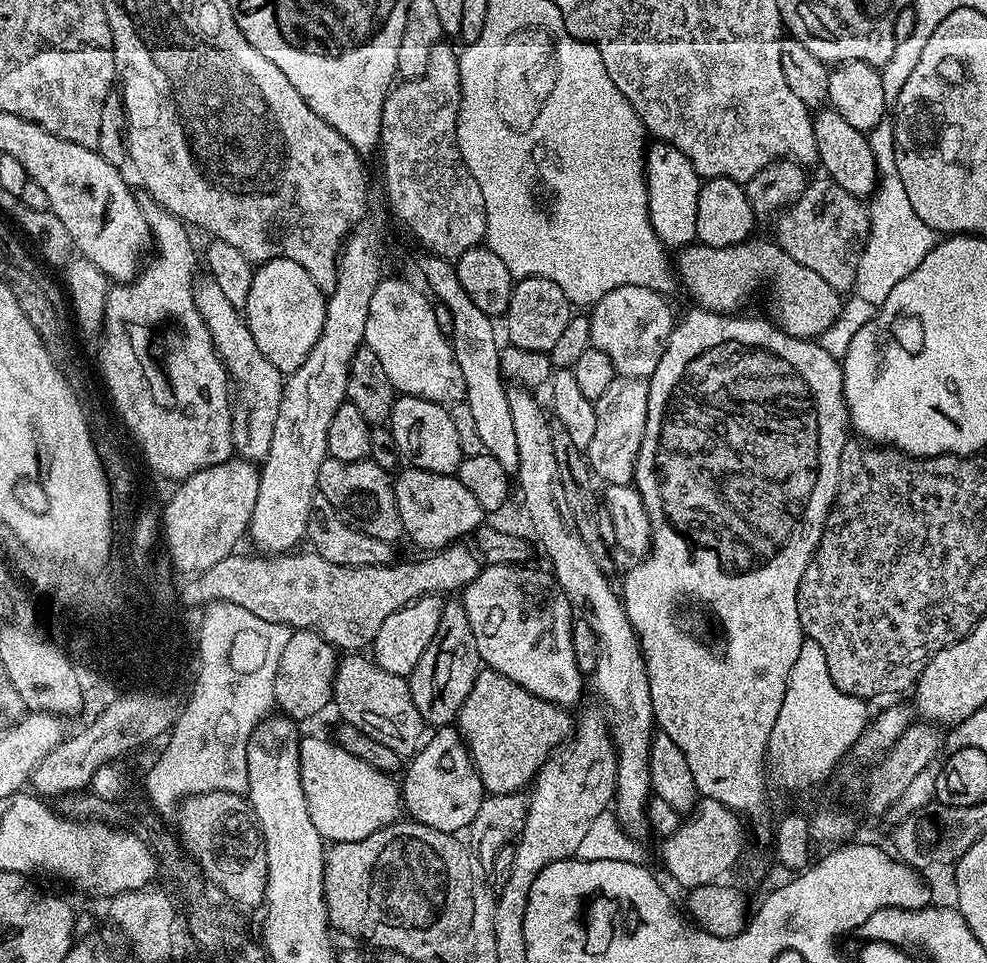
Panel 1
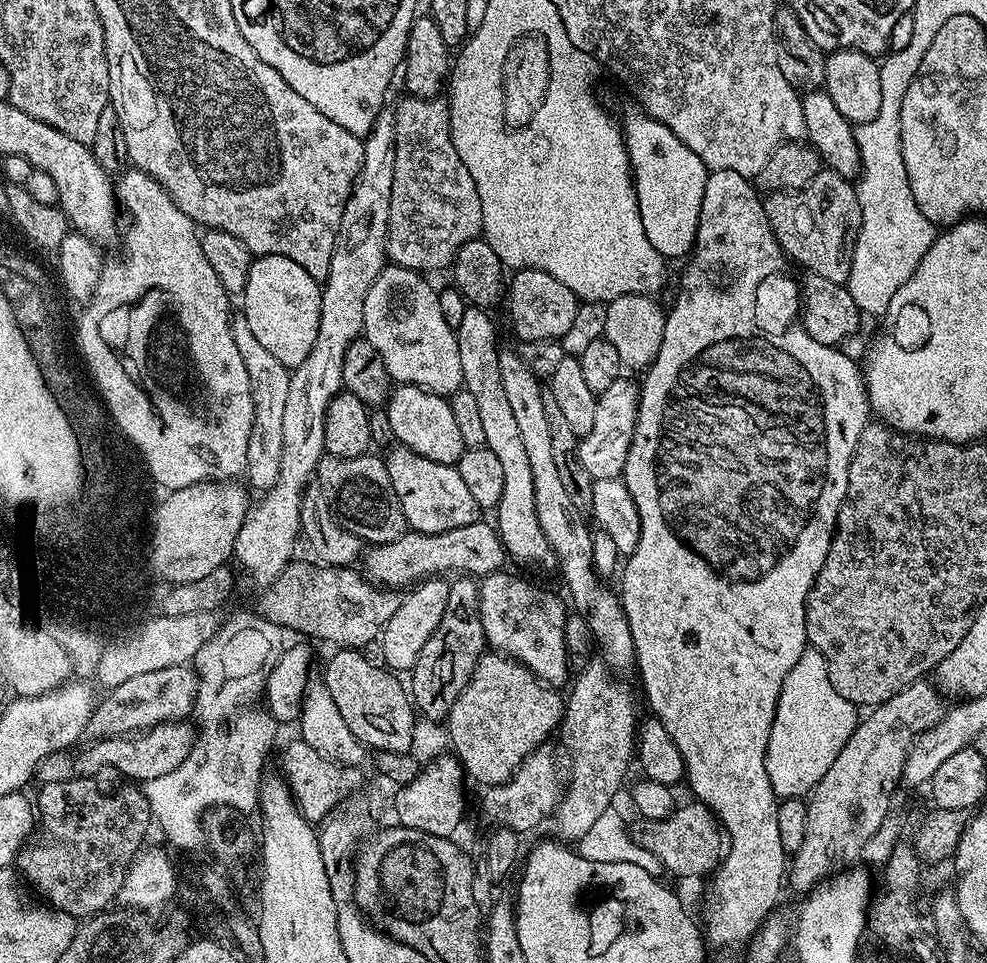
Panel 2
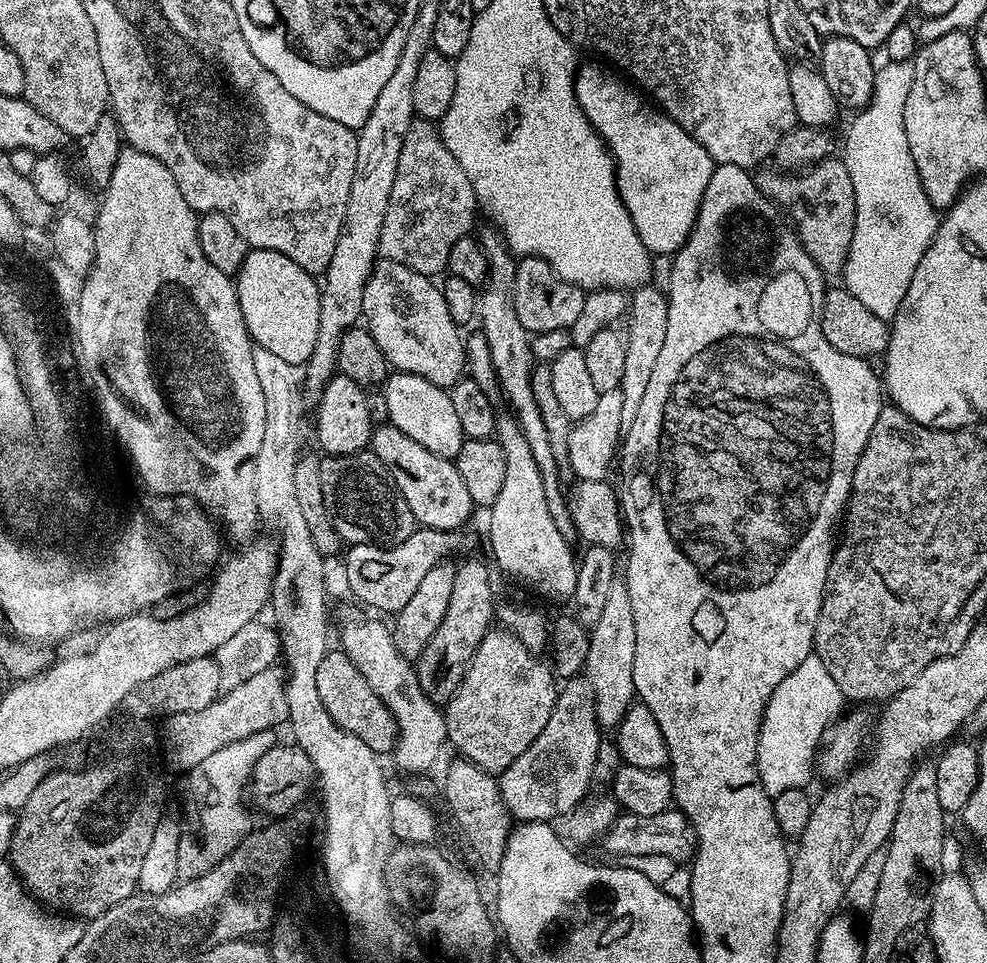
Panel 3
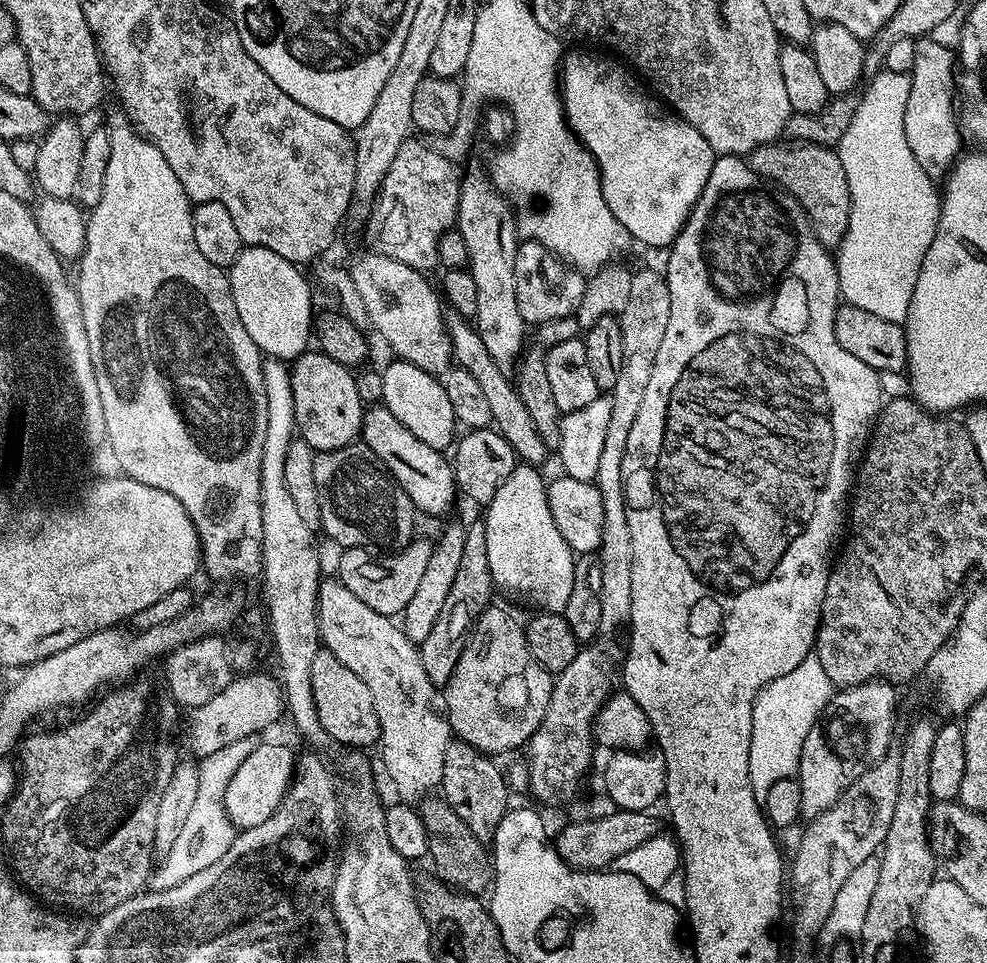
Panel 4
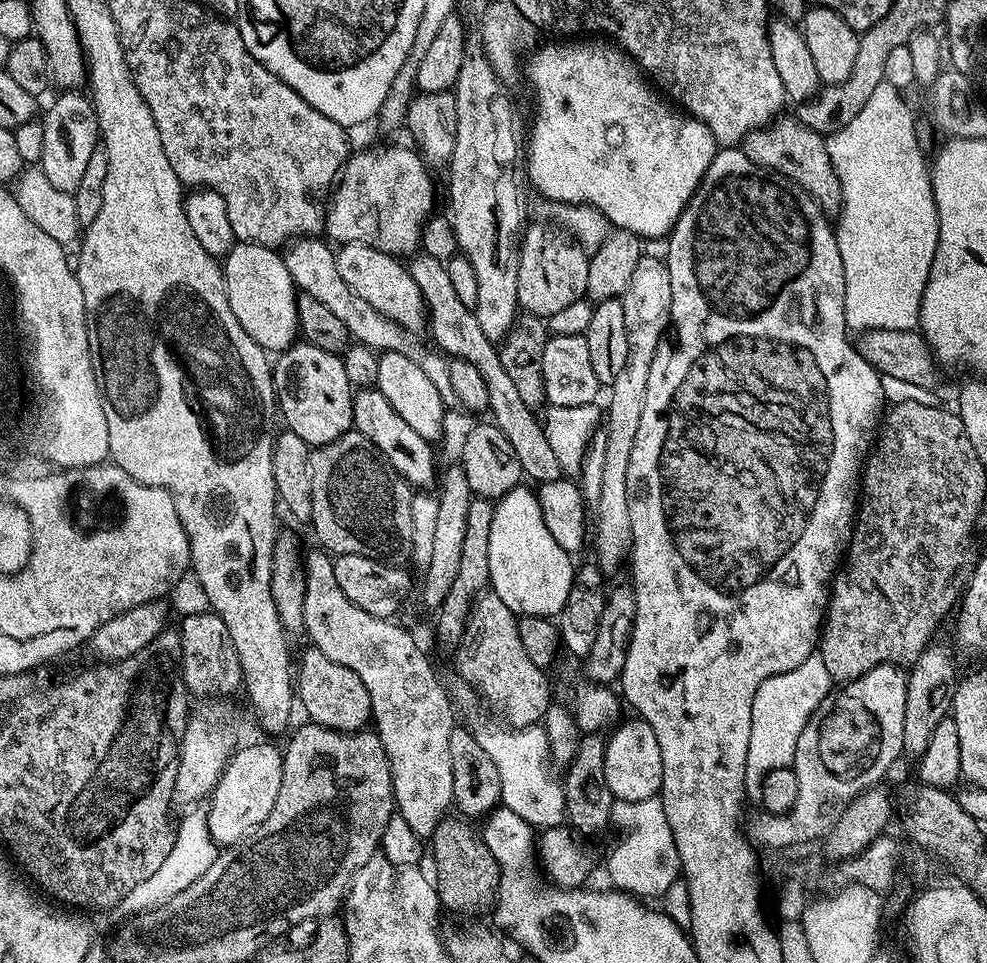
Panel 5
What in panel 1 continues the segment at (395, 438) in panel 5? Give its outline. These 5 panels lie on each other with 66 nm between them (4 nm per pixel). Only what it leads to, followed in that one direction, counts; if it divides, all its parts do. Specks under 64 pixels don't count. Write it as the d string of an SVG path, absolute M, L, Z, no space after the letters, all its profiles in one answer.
M408 466L395 473L392 489L398 506L398 518L404 527L404 536L412 539L418 547L428 548L424 550L439 550L463 541L467 532L468 535L475 533L485 523L486 514L482 506L478 506L474 494L470 494L470 490L462 486L455 474L443 476Z

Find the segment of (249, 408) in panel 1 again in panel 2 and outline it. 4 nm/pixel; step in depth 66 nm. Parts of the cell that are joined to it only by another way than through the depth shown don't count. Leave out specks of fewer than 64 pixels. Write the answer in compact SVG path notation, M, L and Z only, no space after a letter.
M243 318L232 320L232 333L234 346L238 346L242 354L246 374L250 374L256 411L250 430L250 446L246 450L246 480L253 489L267 490L274 486L282 466L282 410L286 407L286 394L290 391L290 370L282 366L282 362L278 362L278 358L274 358L274 354L270 354L270 350L258 342L258 338L254 338L254 333Z

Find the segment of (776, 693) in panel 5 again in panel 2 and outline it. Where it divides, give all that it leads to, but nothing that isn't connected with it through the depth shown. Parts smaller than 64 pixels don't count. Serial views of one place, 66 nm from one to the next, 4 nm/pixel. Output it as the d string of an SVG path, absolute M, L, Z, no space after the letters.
M811 646L805 648L802 658L794 662L794 670L790 670L782 682L782 690L764 755L766 774L770 774L770 786L778 798L804 798L811 793L822 778L822 774L826 774L826 770L834 766L834 758L838 758L842 746L846 746L850 734L858 723L856 712L858 712L857 705L842 698L842 694L834 690L830 682L830 674L824 670L822 654L818 654L818 650Z

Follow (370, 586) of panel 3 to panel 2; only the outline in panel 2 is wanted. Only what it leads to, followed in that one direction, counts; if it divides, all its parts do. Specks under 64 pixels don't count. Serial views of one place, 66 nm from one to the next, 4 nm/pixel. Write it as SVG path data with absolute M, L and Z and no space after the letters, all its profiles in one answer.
M477 520L469 526L455 527L454 530L443 531L442 534L422 534L411 530L405 531L394 543L386 543L369 547L362 558L365 575L378 586L398 590L409 587L416 581L425 579L427 576L444 574L446 570L456 570L458 574L472 576L485 576L492 572L499 572L507 562L508 555L501 542L500 534L496 531L493 523Z

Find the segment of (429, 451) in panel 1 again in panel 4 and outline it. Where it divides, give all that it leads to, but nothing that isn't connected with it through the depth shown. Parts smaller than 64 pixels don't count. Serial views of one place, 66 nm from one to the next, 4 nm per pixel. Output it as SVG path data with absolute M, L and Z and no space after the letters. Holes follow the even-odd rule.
M399 358L390 359L388 365L382 368L382 404L410 430L410 434L416 435L426 446L434 450L444 452L453 447L458 436L458 425L454 406L450 406L450 398L446 395L443 383L435 375L419 369L410 361ZM457 431L457 432L456 432Z

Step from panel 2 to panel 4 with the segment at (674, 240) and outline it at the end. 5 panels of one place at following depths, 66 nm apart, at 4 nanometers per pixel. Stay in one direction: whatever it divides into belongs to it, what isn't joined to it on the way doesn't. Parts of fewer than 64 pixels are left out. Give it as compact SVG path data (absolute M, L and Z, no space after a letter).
M572 52L563 57L560 86L564 114L568 117L568 127L576 133L576 139L584 143L600 168L600 185L606 206L610 206L610 214L622 222L631 239L633 236L648 248L667 249L688 221L688 215L698 202L702 186L706 186L706 178L710 178L710 170L718 157L710 142L706 142L690 122L676 115L651 91L643 92L641 81L623 63L612 60L595 56L592 52Z

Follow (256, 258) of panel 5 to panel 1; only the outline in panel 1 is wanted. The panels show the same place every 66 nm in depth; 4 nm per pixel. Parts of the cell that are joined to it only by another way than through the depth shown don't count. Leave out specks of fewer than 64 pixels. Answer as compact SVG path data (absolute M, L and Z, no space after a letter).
M274 258L267 260L253 271L250 282L250 298L246 298L246 306L242 309L243 319L248 325L250 334L254 334L254 346L262 350L262 355L270 366L274 366L281 374L291 374L306 362L308 352L318 342L318 334L322 334L322 322L326 318L326 296L318 290L314 278L298 266L298 262L290 262L290 258Z

